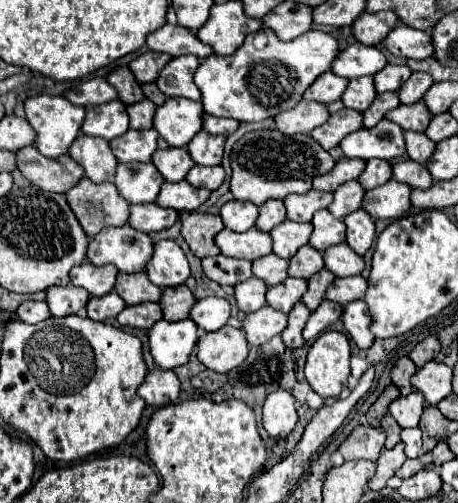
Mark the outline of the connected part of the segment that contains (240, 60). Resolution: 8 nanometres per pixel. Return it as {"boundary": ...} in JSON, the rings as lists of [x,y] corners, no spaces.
{"boundary":[[[269,30],[253,32],[235,54],[209,56],[197,68],[195,84],[201,90],[203,110],[207,114],[233,118],[239,122],[273,118],[277,112],[293,108],[293,104],[303,100],[305,88],[309,88],[317,76],[331,68],[337,52],[337,40],[319,30],[309,30],[289,42],[277,40],[277,36]]]}

